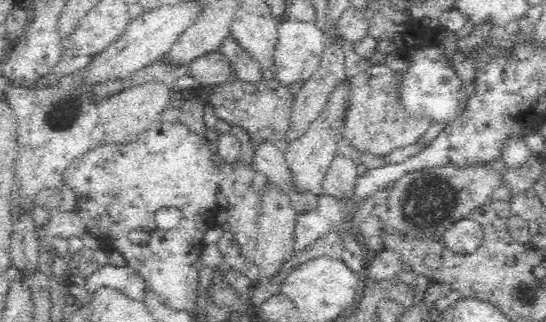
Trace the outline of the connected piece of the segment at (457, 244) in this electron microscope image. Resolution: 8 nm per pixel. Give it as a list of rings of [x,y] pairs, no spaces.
[[[468,216],[453,223],[440,238],[443,248],[455,254],[470,254],[483,243],[483,227],[472,216]]]

